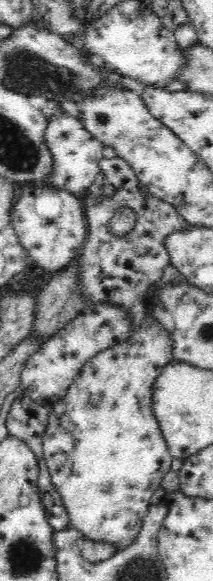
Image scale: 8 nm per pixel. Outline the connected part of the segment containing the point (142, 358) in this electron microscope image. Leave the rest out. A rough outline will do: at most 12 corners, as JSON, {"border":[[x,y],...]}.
{"border":[[149,315],[91,358],[43,457],[82,542],[134,542],[173,456]]}

